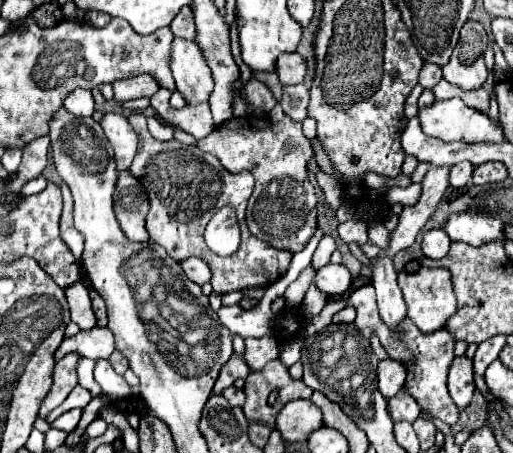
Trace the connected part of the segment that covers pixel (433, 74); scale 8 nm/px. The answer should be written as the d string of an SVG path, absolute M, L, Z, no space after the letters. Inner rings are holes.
M425 63L423 69L421 69L421 73L419 73L419 85L433 89L435 83L439 83L439 81L441 81L441 67Z

